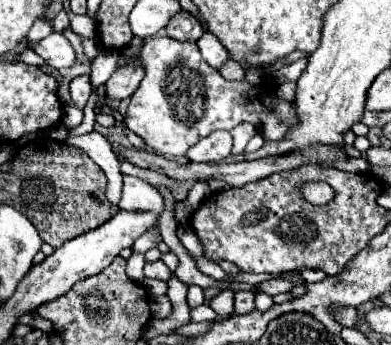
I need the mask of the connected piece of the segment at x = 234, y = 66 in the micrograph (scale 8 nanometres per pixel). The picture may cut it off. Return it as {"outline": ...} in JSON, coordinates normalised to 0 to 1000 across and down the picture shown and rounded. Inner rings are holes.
{"outline":[[[586,168],[565,197],[560,197],[565,220],[581,232],[616,232],[627,220],[627,203],[616,186],[606,186],[596,168]]]}

